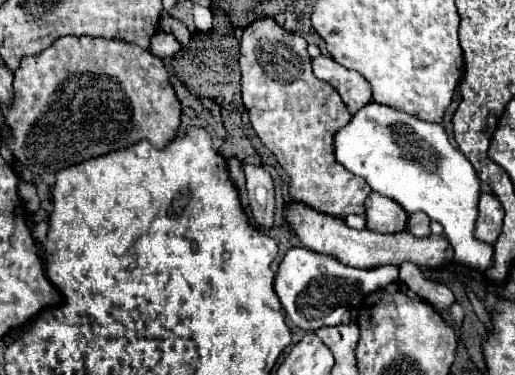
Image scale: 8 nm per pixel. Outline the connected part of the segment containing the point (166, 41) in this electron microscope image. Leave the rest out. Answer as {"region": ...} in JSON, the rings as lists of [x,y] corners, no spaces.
{"region":[[[158,31],[150,41],[150,51],[152,51],[152,55],[156,55],[160,59],[174,57],[180,51],[180,43],[176,41],[176,37],[172,33]]]}

